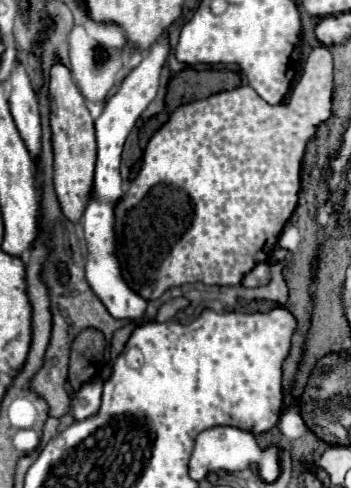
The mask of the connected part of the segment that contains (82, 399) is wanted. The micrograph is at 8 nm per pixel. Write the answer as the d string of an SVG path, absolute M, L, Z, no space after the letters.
M102 380L86 382L74 396L72 396L72 414L76 420L84 420L98 412L102 396Z

